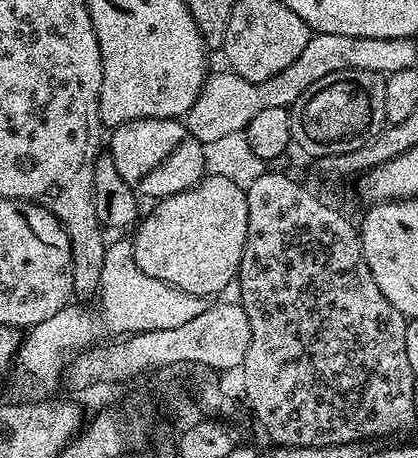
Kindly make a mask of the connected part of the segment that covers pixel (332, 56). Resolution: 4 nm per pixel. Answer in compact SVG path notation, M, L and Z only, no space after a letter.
M341 33L312 34L309 45L301 49L301 57L297 57L293 65L281 69L281 73L260 83L250 83L248 79L241 78L230 69L222 69L223 71L216 75L215 72L208 74L197 101L193 101L193 105L187 110L187 134L206 145L228 136L229 133L246 132L249 121L253 121L253 117L257 117L261 109L290 108L291 104L297 101L297 97L301 97L301 93L305 93L305 89L313 85L313 81L321 81L321 77L329 77L329 73L361 71L361 63L353 63L357 61L357 57L361 57L359 43L361 37L345 37Z

